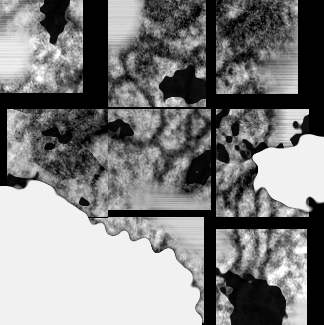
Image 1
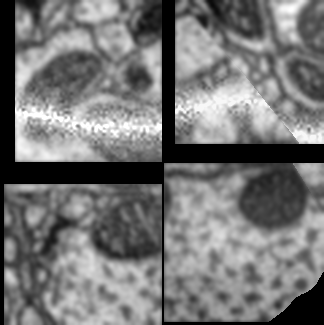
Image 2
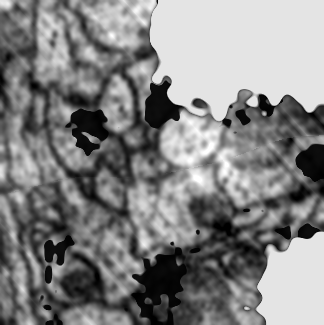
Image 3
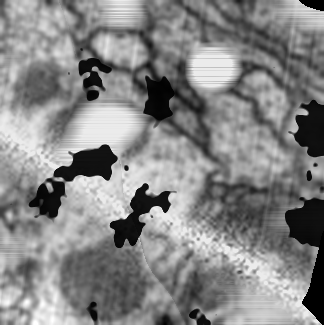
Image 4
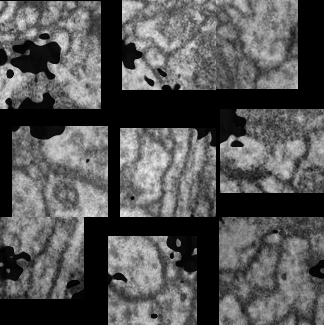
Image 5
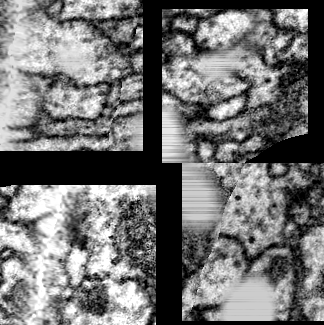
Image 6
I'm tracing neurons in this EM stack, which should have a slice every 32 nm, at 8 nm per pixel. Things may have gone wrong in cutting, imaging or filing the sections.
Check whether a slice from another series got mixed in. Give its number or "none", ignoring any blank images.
2

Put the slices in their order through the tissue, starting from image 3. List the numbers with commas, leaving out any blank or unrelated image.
3, 5, 6, 4, 1

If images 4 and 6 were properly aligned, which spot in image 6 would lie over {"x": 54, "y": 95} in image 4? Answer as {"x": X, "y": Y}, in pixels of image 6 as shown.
{"x": 319, "y": 286}

